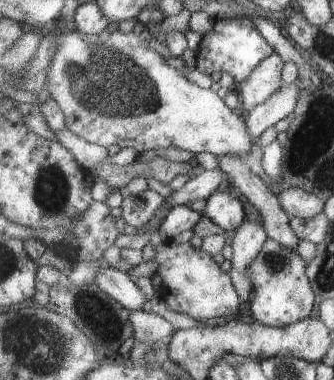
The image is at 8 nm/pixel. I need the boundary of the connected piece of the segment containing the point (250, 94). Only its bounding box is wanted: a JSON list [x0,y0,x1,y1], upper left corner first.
[236,53,285,112]

